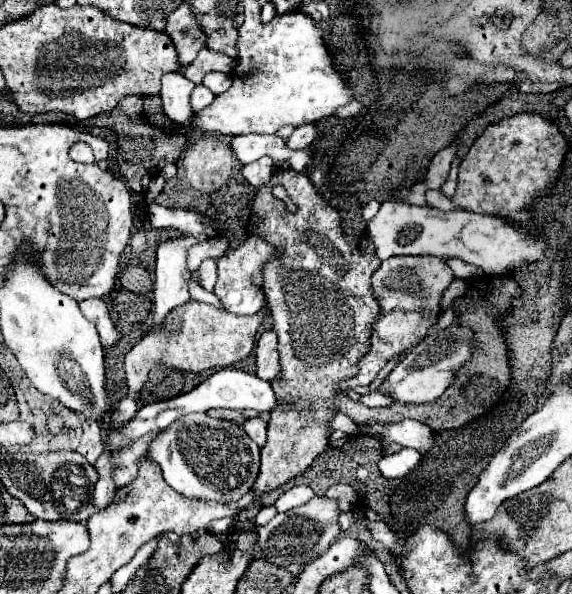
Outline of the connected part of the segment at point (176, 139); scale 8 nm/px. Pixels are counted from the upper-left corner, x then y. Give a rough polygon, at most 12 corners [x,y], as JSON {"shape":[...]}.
{"shape":[[124,97],[88,125],[116,133],[116,161],[134,193],[176,163],[182,133],[130,117],[140,97]]}

